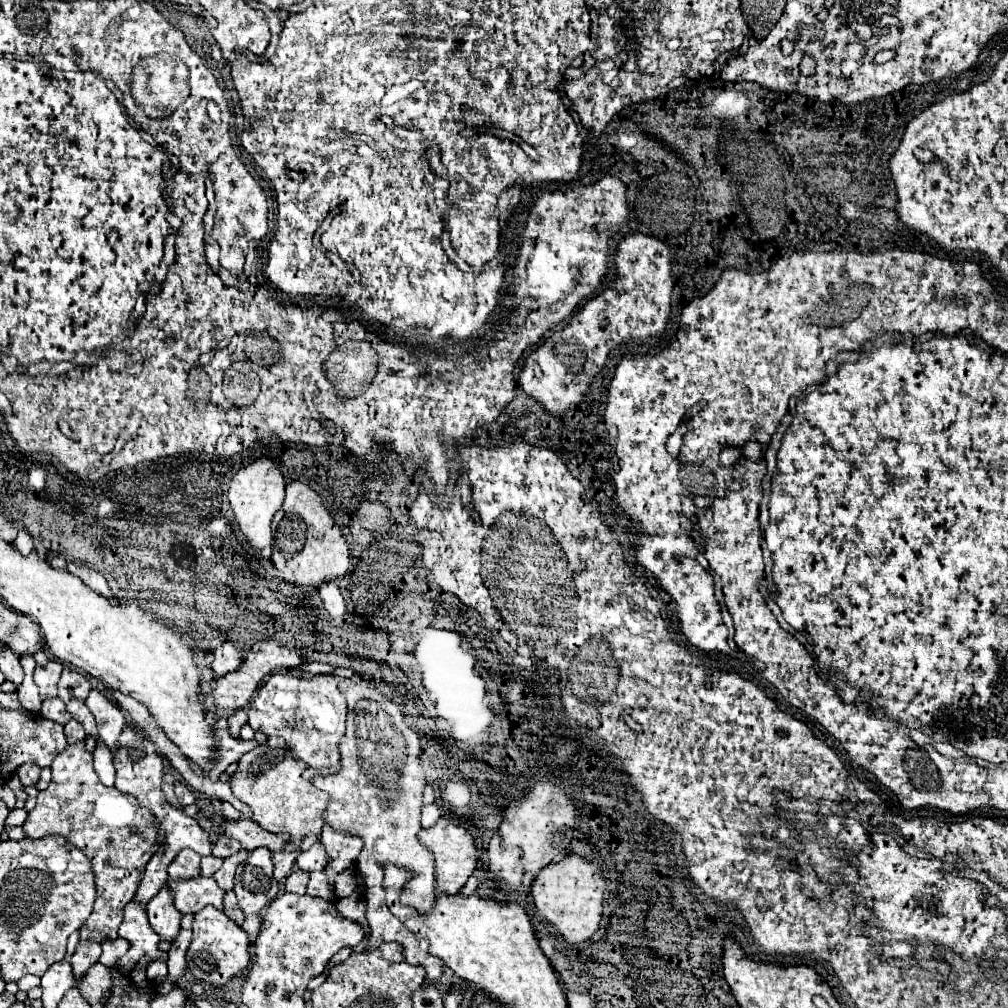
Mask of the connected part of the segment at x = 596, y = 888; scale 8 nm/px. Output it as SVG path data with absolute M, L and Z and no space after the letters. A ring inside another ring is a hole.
M569 854L563 860L545 866L535 876L531 886L531 894L537 910L571 944L589 940L593 932L599 928L601 914L603 914L603 892L605 892L605 878L601 870L593 862L577 854Z

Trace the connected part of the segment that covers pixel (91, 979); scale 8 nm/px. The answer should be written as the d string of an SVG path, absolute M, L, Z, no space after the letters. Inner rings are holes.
M103 964L91 966L83 974L83 978L77 982L79 990L107 990L107 998L109 998L109 986L111 986L111 982L109 982L109 970Z

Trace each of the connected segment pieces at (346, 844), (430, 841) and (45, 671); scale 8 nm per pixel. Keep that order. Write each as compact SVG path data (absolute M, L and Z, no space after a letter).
M329 824L323 826L321 838L319 838L329 852L329 866L325 868L325 874L329 878L335 878L339 872L351 868L357 860L357 854L363 850L363 840L349 830L339 830Z
M441 816L435 826L423 828L419 832L419 838L435 856L435 868L437 868L435 890L447 892L447 894L457 894L463 888L463 884L467 882L467 878L473 874L473 870L477 868L477 862L479 862L479 852L477 852L475 838L471 836L471 832L465 826L457 824L455 820Z
M49 660L47 666L35 668L35 684L41 690L43 700L57 696L57 682L59 682L61 670L63 670L63 664L57 660Z

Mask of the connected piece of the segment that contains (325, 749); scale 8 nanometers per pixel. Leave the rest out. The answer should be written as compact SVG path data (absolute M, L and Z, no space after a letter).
M289 671L275 672L257 692L257 696L249 704L249 726L253 730L259 730L267 736L281 736L287 740L287 744L293 748L293 752L305 760L313 768L323 766L335 766L341 762L339 756L339 740L345 734L345 714L347 714L347 702L343 694L337 690L337 682L333 675L317 674L311 678L295 676Z

